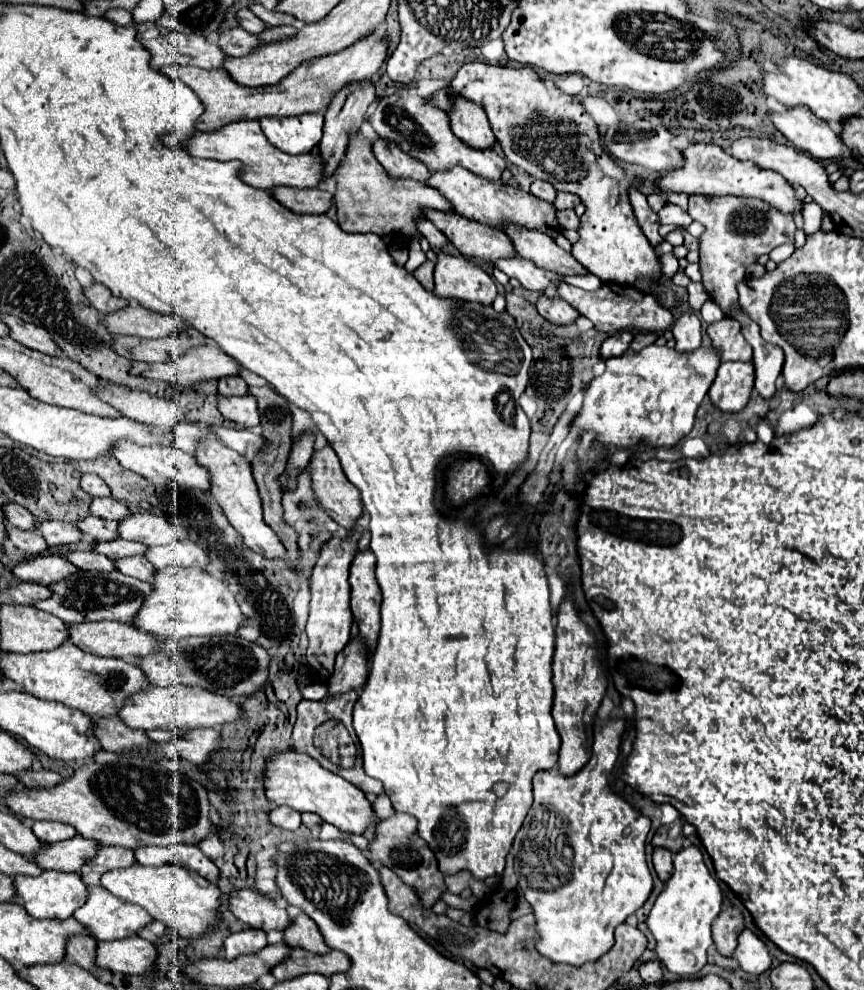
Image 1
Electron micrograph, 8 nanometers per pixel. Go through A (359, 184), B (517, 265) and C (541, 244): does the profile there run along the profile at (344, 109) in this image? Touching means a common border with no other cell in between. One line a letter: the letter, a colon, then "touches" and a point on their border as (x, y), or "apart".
A: touches (345, 150)
B: apart
C: apart

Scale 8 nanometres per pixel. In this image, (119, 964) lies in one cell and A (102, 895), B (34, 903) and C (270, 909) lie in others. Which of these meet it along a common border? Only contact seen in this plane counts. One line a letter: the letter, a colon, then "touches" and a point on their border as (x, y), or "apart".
A: touches (117, 939)
B: apart
C: apart

